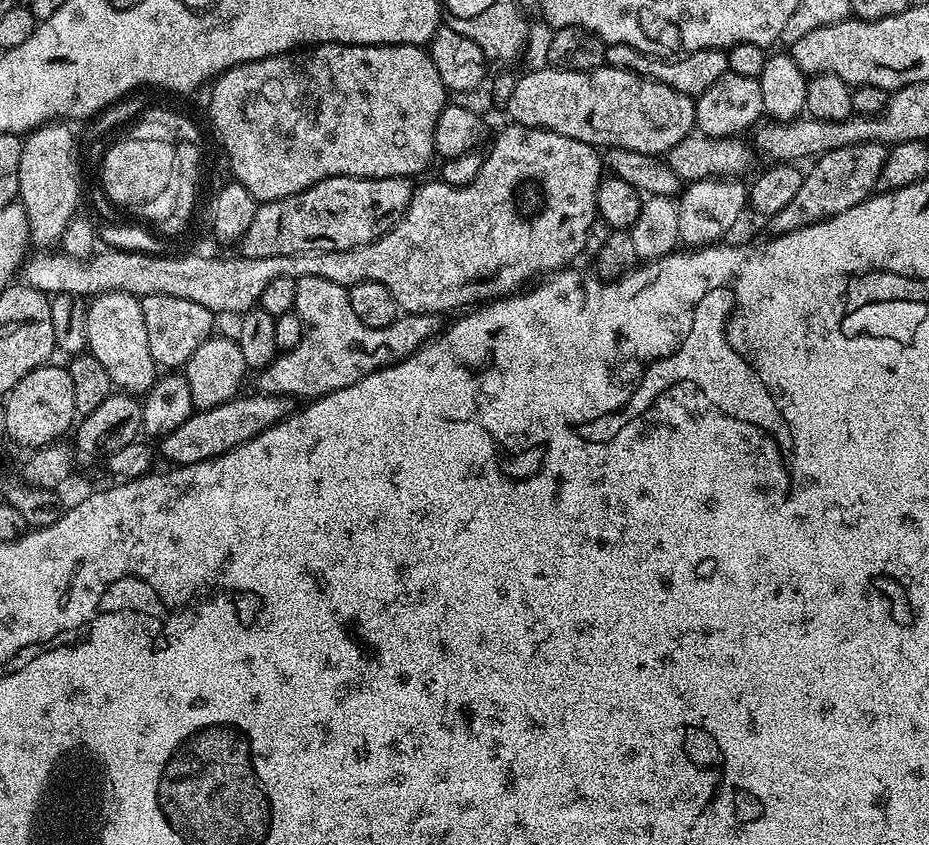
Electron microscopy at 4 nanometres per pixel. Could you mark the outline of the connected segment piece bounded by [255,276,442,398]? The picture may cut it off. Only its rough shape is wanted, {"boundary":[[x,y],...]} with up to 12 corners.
{"boundary":[[296,277],[304,333],[259,369],[255,391],[319,398],[402,362],[436,314],[366,326],[348,289]]}

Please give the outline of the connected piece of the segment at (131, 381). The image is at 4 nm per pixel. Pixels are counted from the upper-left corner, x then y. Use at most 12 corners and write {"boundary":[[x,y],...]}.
{"boundary":[[140,300],[88,304],[87,351],[124,394],[158,378]]}

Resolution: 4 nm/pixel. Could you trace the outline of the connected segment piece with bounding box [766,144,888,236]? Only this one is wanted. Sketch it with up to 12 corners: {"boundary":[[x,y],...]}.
{"boundary":[[883,144],[815,157],[798,194],[767,217],[781,236],[877,191]]}

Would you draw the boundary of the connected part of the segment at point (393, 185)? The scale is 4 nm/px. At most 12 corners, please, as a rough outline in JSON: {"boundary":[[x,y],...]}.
{"boundary":[[326,178],[261,203],[250,258],[350,250],[400,221],[413,181]]}

